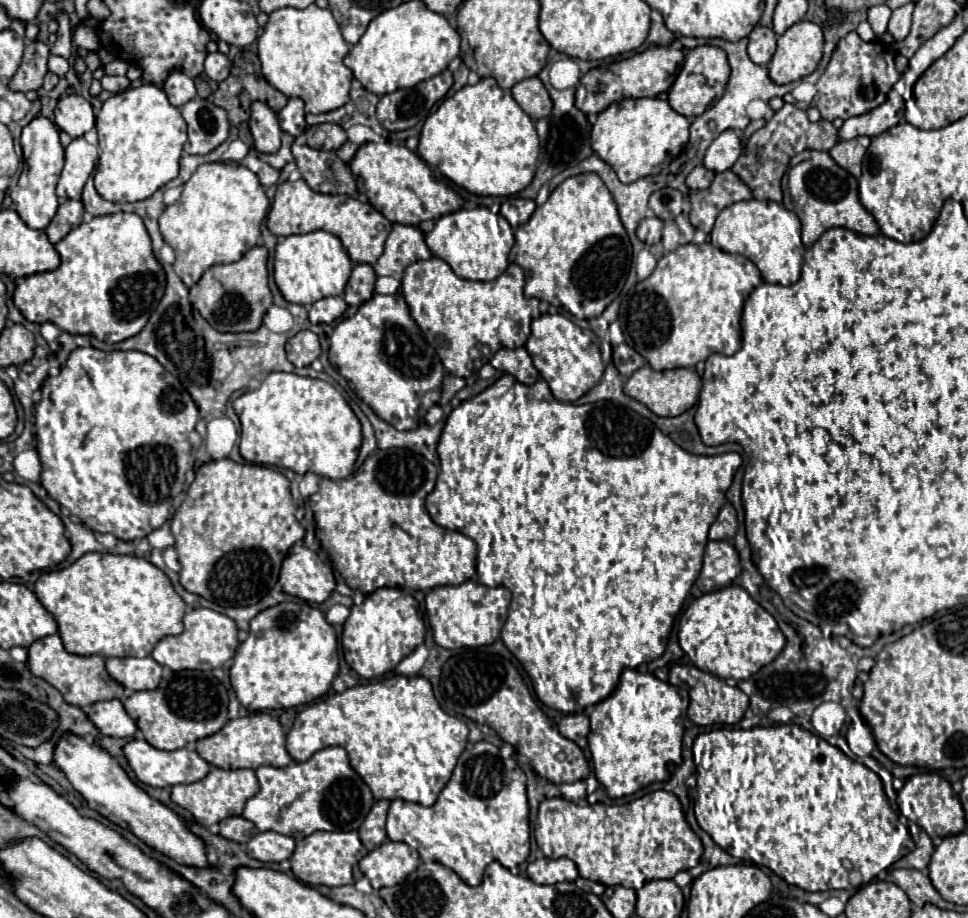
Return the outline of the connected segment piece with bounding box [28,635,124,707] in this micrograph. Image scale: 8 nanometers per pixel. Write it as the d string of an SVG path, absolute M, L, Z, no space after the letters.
M48 635L44 639L34 641L28 647L28 667L30 667L32 675L48 681L52 687L56 687L62 693L66 703L76 705L76 707L92 705L96 701L120 699L124 695L124 687L118 681L114 681L108 675L108 671L104 669L104 657L100 657L100 655L90 655L90 657L72 655L64 649L60 635Z

